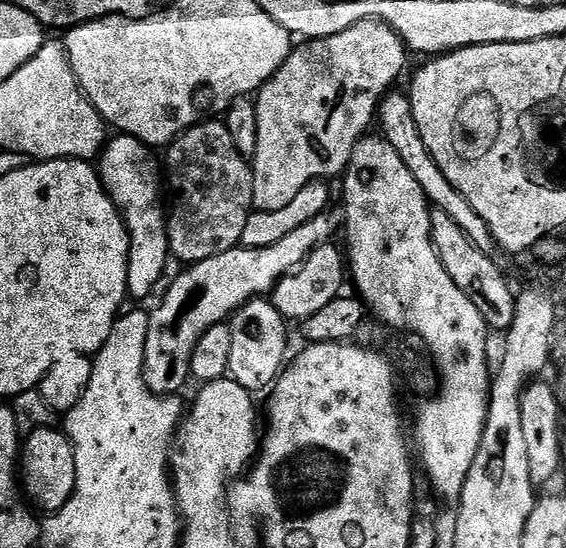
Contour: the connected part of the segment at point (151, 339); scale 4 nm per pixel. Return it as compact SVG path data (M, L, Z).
M326 212L315 216L315 220L307 220L295 232L287 232L279 244L271 244L267 248L249 248L237 246L234 250L223 252L211 260L195 262L184 267L185 270L169 286L169 291L161 298L161 303L149 314L149 327L147 328L147 340L145 341L145 385L153 394L177 396L182 392L185 381L190 381L191 356L195 352L195 344L203 338L212 326L220 326L228 323L233 313L240 306L245 306L252 298L266 297L277 287L277 281L287 274L292 274L297 267L302 266L311 256L315 248L326 245L333 234L333 229L338 229L339 222Z

